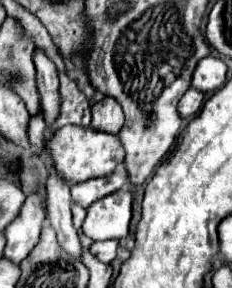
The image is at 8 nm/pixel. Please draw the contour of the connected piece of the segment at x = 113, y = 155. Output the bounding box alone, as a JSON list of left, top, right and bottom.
[46,126,124,182]

